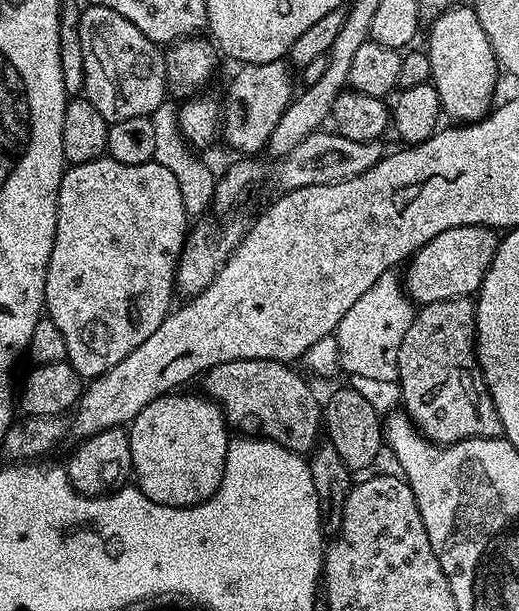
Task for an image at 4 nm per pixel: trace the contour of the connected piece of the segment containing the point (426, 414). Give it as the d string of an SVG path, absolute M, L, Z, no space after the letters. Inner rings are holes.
M461 296L455 300L421 305L400 345L396 387L402 391L402 404L407 416L431 444L445 446L472 438L502 436L500 414L492 402L492 394L482 377L476 351L476 307L473 299Z

